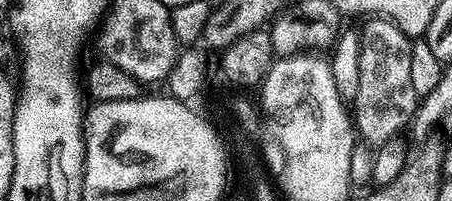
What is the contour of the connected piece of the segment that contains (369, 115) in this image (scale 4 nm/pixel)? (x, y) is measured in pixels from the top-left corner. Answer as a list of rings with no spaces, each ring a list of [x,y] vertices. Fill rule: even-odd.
[[[371,18],[365,28],[360,29],[360,40],[361,40],[361,53],[359,54],[359,90],[355,90],[355,94],[351,98],[351,119],[355,125],[355,132],[358,137],[364,143],[368,144],[370,148],[376,150],[384,146],[384,144],[396,141],[398,137],[402,135],[408,129],[411,121],[413,121],[413,115],[417,109],[419,98],[415,94],[415,86],[411,86],[411,46],[413,40],[403,34],[403,30],[394,24],[392,20],[388,18]]]

